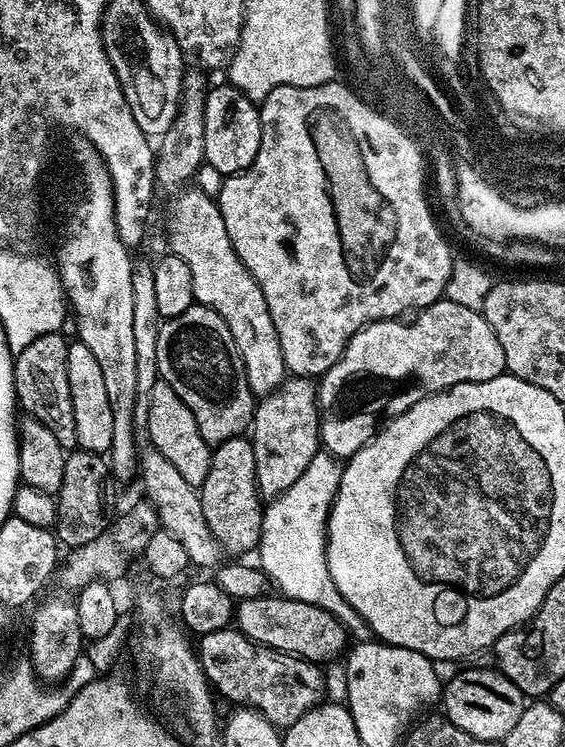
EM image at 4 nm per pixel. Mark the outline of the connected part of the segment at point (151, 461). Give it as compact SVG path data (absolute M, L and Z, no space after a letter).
M153 447L141 451L138 456L138 480L144 483L144 492L147 503L153 504L160 519L160 527L163 531L174 534L178 542L188 555L189 565L200 568L215 569L222 560L222 549L218 538L210 534L210 526L206 523L206 514L202 514L202 502L197 488L190 486L182 474L159 450Z

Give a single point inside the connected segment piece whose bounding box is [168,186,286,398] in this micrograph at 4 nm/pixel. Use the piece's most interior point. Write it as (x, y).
(196, 233)

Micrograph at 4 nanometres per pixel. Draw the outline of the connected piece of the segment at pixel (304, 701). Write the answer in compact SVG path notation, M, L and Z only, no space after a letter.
M235 627L199 637L198 655L209 685L219 695L221 692L226 699L233 700L233 705L258 710L281 730L321 703L324 676L313 661L255 644Z

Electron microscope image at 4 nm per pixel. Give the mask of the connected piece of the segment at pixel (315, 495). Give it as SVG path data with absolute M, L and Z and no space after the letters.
M321 450L312 459L310 466L306 466L306 470L302 470L298 482L294 482L294 486L290 486L290 490L286 490L281 496L273 496L267 501L258 545L258 553L260 552L258 567L271 581L279 595L289 600L310 602L310 606L318 606L322 610L326 610L328 614L334 614L334 618L338 618L338 622L342 622L342 626L355 643L370 644L373 643L374 637L366 618L362 618L362 614L358 614L358 610L354 610L354 606L350 606L350 602L346 602L346 598L342 596L338 586L334 586L334 578L330 578L330 570L326 562L328 515L332 509L338 486L342 482L343 473L344 464L337 457Z

